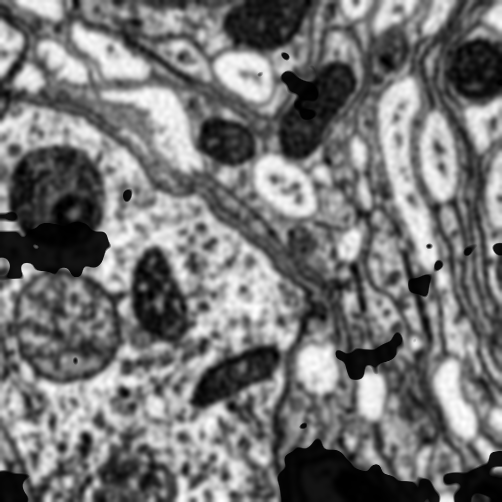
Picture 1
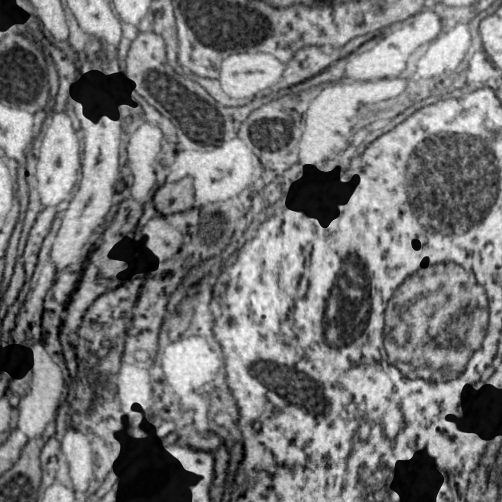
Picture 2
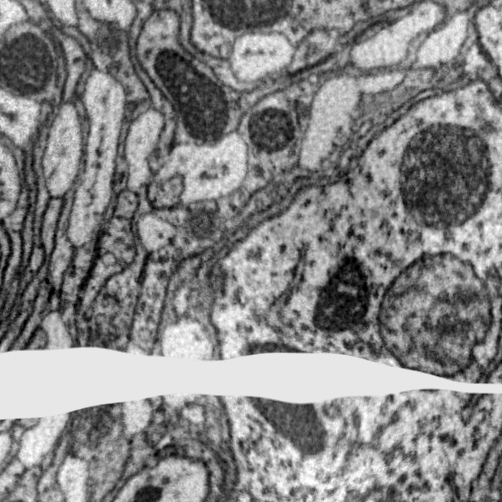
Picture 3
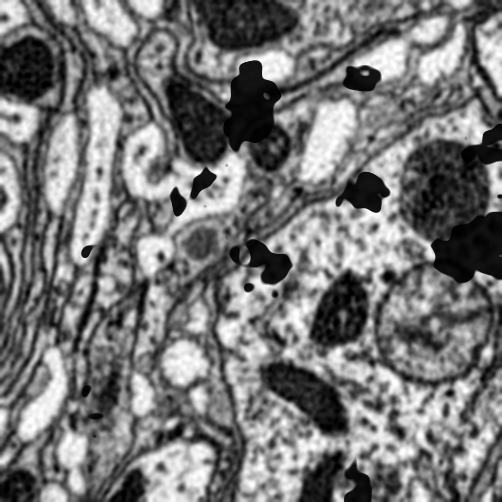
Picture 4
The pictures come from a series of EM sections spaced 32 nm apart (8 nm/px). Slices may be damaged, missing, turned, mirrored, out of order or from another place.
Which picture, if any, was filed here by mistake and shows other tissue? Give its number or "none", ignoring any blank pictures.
none

